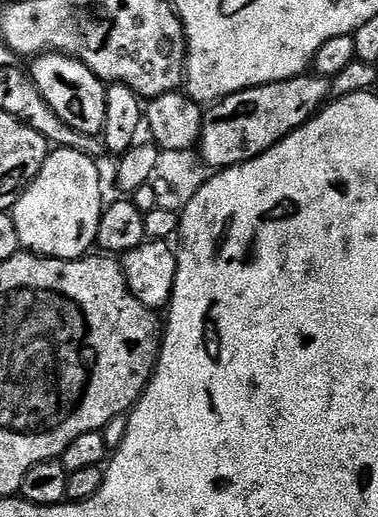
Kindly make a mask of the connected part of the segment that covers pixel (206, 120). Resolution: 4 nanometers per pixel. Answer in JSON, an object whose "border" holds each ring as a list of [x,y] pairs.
{"border":[[[315,74],[254,86],[213,103],[203,115],[198,154],[212,170],[238,166],[270,150],[316,115],[332,92],[329,79]]]}

